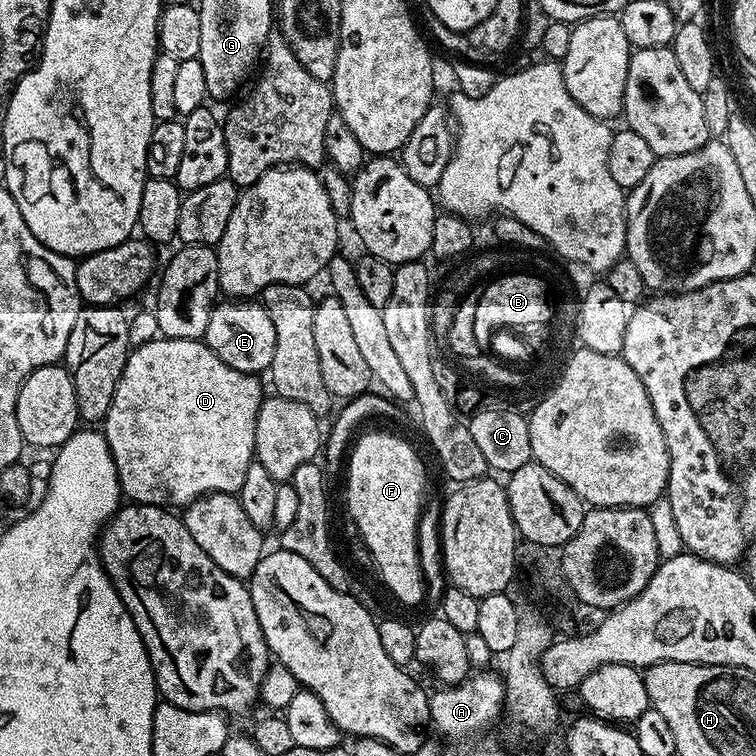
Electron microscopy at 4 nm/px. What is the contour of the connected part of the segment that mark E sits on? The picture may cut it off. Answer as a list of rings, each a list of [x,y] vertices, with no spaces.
[[[217,303],[210,314],[210,322],[206,326],[206,334],[202,340],[215,356],[222,358],[222,362],[226,362],[226,366],[239,372],[261,374],[260,372],[267,373],[272,367],[276,345],[274,322],[270,322],[270,314],[264,309],[263,303]]]

